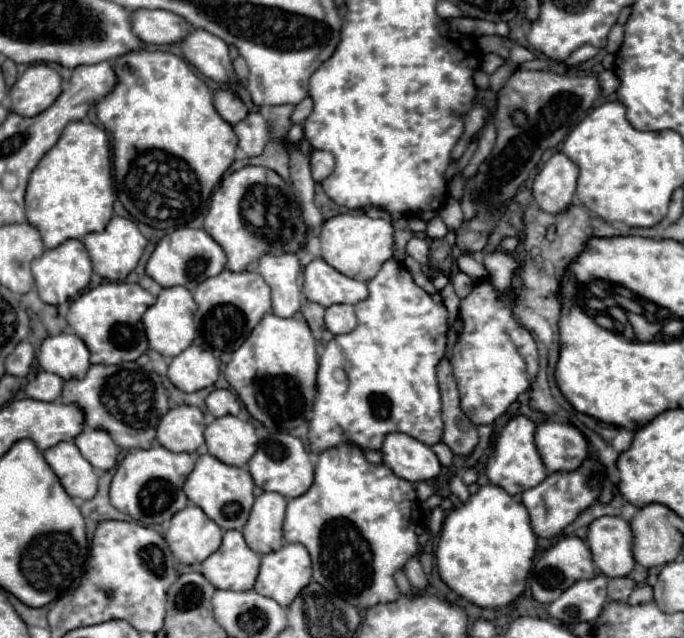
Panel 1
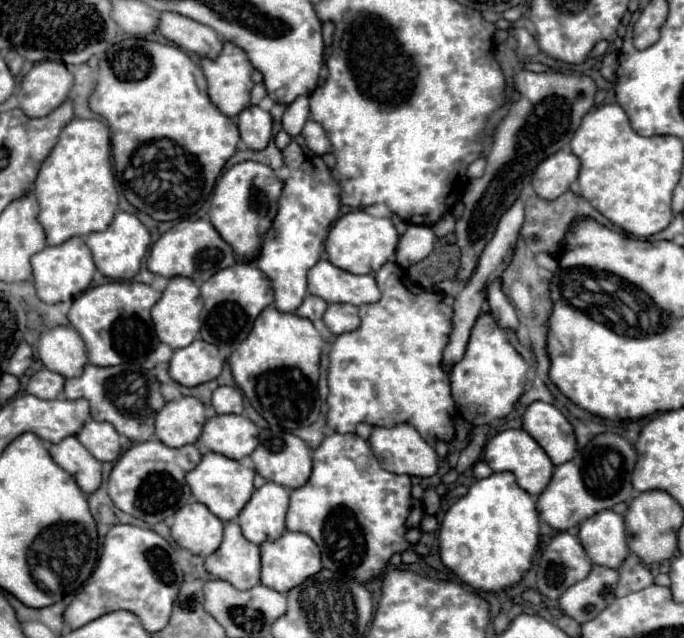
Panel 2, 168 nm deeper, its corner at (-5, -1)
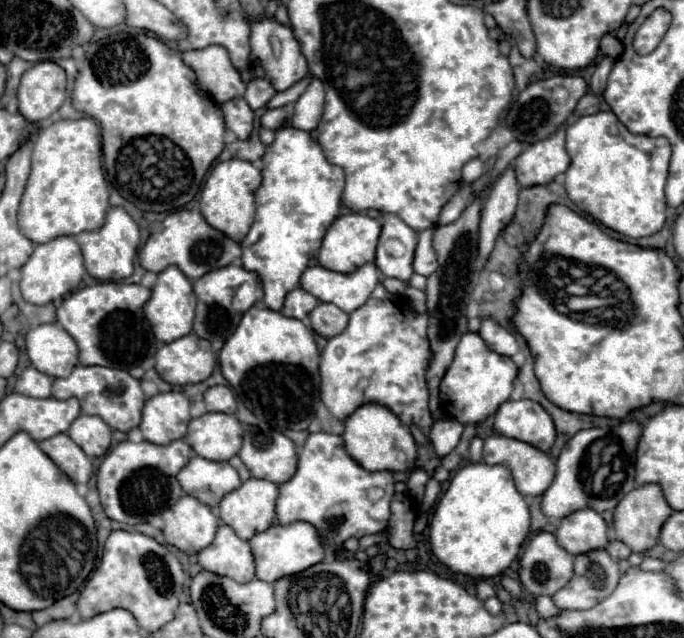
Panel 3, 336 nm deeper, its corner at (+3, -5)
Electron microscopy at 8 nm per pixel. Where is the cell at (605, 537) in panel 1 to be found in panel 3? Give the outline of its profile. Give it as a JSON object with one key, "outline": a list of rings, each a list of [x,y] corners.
{"outline":[[[591,508],[577,510],[559,522],[555,532],[557,542],[573,556],[587,554],[587,550],[607,548],[607,524],[601,514]]]}

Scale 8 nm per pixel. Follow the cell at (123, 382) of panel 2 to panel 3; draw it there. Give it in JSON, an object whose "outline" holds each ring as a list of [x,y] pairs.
{"outline":[[[75,366],[75,370],[67,378],[57,378],[53,382],[53,396],[63,398],[79,398],[81,412],[103,418],[113,430],[129,432],[139,426],[143,402],[147,400],[141,382],[133,378],[129,372],[119,368],[103,368],[103,366]]]}

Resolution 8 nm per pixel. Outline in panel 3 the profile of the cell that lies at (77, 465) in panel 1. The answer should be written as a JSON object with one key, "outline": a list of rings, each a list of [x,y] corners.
{"outline":[[[57,434],[49,440],[39,442],[39,448],[75,482],[87,484],[91,478],[91,458],[67,436]]]}

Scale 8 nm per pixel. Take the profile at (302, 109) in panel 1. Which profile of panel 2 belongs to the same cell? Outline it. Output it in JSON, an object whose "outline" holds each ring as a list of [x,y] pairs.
{"outline":[[[299,96],[295,102],[291,102],[287,106],[287,110],[281,118],[283,130],[289,136],[297,136],[297,134],[301,134],[301,128],[307,122],[307,118],[309,118],[309,96]]]}

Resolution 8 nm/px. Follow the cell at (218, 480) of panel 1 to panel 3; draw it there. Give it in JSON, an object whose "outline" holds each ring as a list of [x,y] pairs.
{"outline":[[[201,456],[189,460],[189,464],[177,474],[177,480],[185,494],[199,498],[199,502],[207,502],[211,510],[219,506],[219,498],[229,494],[239,486],[239,474],[229,462],[213,462]]]}

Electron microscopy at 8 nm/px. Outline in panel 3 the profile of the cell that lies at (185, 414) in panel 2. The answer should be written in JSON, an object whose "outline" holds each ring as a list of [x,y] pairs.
{"outline":[[[165,392],[149,398],[143,406],[143,420],[139,430],[147,442],[171,444],[187,434],[191,420],[189,400],[179,392]]]}

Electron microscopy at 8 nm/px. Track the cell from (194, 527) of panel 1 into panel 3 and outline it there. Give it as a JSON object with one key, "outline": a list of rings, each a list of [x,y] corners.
{"outline":[[[193,496],[179,498],[177,504],[167,508],[161,516],[165,520],[165,542],[187,554],[197,554],[207,548],[219,528],[219,518],[211,508],[203,506]]]}

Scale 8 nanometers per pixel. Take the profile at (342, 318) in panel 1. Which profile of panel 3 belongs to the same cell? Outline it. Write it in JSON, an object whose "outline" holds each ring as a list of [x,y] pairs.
{"outline":[[[321,302],[311,314],[309,314],[309,322],[311,322],[311,328],[325,336],[325,338],[333,338],[335,334],[341,334],[345,328],[347,328],[347,322],[349,322],[349,316],[347,312],[339,310],[335,304],[325,304]]]}

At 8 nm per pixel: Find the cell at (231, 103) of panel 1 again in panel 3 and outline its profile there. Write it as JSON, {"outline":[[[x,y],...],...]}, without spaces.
{"outline":[[[207,46],[201,50],[183,52],[183,62],[197,74],[199,90],[211,96],[219,106],[231,98],[243,98],[247,82],[231,64],[223,46]]]}

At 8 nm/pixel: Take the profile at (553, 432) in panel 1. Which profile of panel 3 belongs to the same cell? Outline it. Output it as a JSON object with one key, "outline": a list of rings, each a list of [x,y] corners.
{"outline":[[[509,400],[495,414],[495,430],[507,438],[527,442],[543,452],[551,452],[557,430],[553,418],[533,400]]]}

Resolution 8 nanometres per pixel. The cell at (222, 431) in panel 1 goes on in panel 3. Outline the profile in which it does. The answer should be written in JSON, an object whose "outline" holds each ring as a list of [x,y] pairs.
{"outline":[[[203,414],[189,422],[185,442],[197,456],[225,462],[243,446],[243,426],[229,414]]]}

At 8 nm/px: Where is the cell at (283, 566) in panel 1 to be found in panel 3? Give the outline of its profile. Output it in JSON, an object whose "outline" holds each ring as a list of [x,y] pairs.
{"outline":[[[295,522],[289,526],[271,526],[269,530],[255,534],[251,540],[251,550],[253,550],[253,558],[255,558],[255,576],[263,582],[277,582],[279,578],[291,576],[291,574],[299,574],[299,570],[307,570],[309,566],[321,562],[325,558],[325,552],[321,548],[317,530],[307,524],[307,522]]]}

